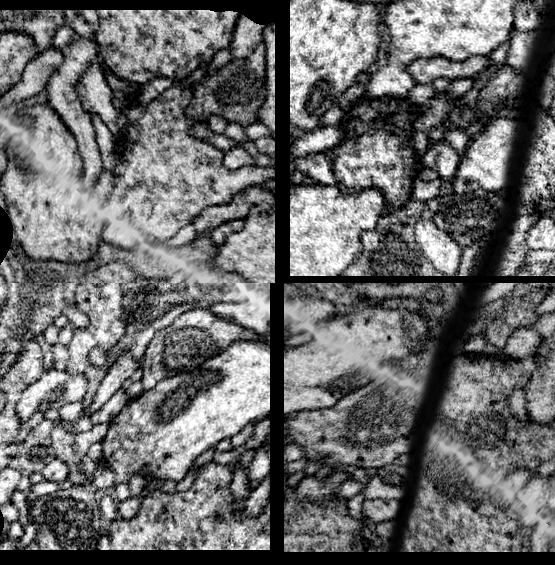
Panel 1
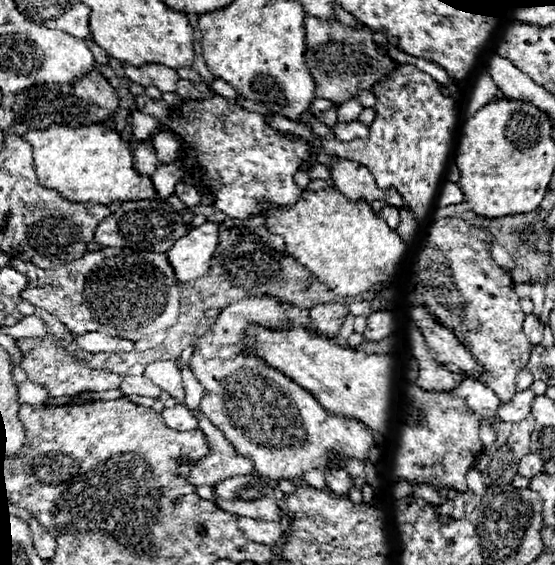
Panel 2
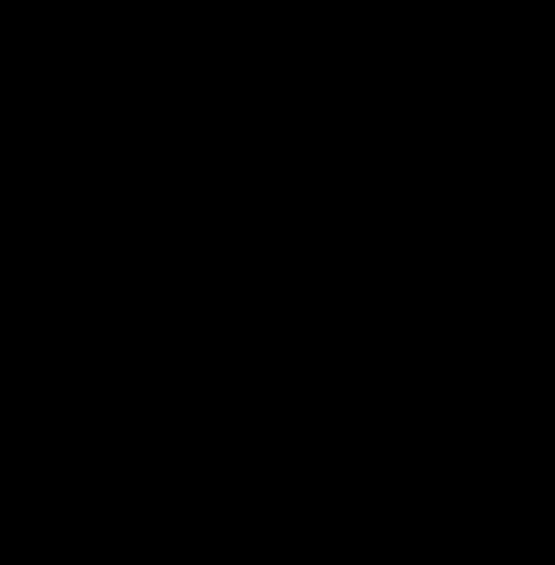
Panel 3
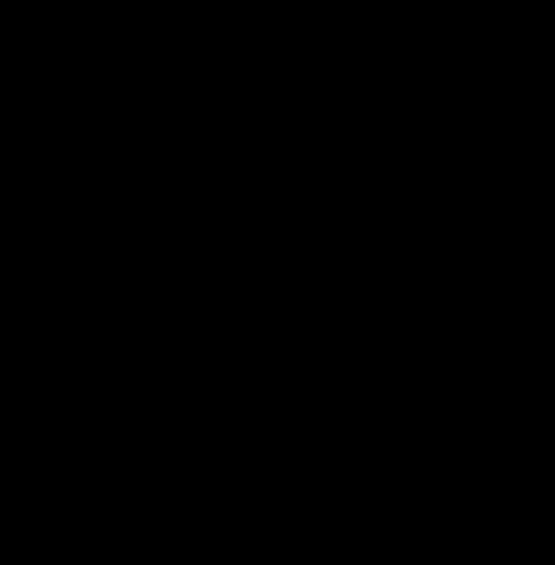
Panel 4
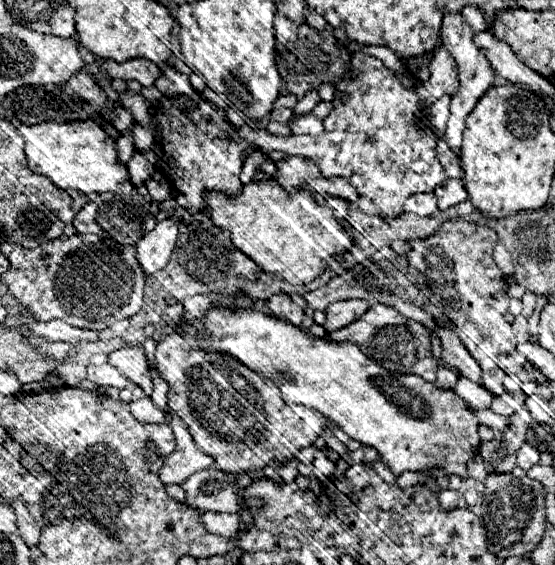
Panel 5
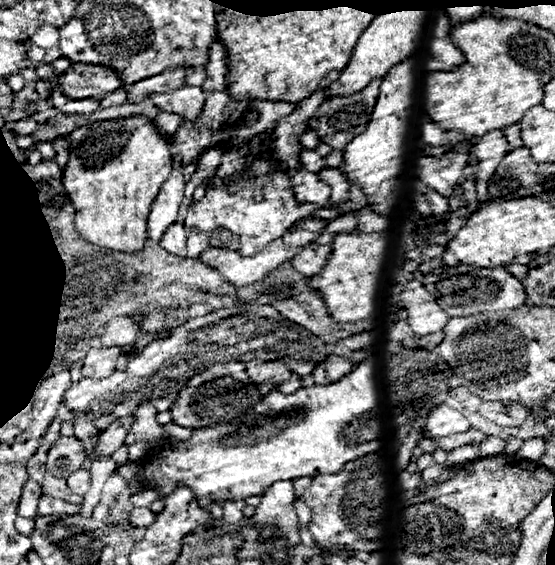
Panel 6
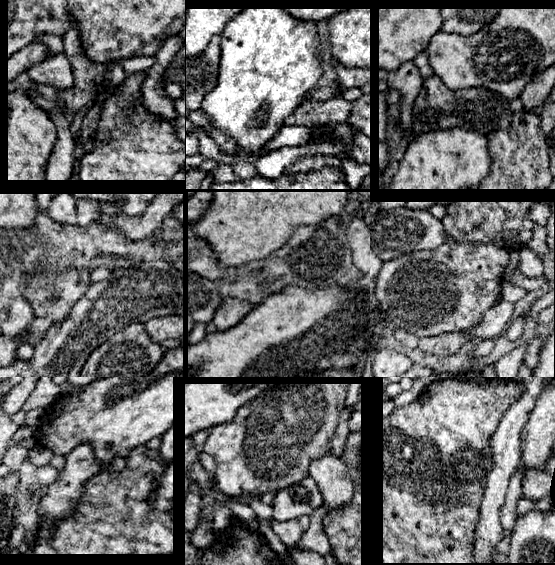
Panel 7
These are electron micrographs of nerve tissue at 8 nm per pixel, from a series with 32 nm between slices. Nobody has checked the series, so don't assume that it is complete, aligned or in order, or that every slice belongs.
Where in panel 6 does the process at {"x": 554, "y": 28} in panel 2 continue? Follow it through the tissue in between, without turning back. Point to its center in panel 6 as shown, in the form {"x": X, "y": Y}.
{"x": 81, "y": 81}

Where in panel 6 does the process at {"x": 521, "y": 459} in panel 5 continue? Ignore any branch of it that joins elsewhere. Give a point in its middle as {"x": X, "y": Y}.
{"x": 80, "y": 481}

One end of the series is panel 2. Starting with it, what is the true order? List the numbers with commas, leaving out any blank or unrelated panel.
2, 5, 1, 7, 6

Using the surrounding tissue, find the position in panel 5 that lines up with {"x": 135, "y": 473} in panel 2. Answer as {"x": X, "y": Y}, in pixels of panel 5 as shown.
{"x": 110, "y": 467}

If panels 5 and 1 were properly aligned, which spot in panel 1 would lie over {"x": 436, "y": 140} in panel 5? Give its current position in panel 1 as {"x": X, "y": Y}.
{"x": 110, "y": 168}

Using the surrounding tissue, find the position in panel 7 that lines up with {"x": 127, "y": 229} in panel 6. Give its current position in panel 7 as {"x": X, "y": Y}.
{"x": 15, "y": 204}

